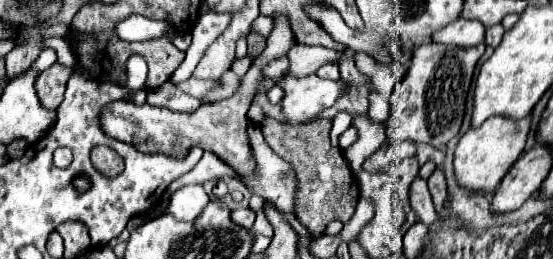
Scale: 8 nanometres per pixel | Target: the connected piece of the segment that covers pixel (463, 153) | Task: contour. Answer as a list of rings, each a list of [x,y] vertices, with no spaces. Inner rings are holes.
[[[528,114],[522,120],[506,120],[502,118],[490,118],[480,128],[470,128],[458,142],[456,158],[454,158],[454,170],[456,178],[462,186],[482,192],[494,192],[500,184],[500,180],[506,176],[510,166],[518,160],[518,156],[524,152],[526,138],[530,132],[532,114]]]

